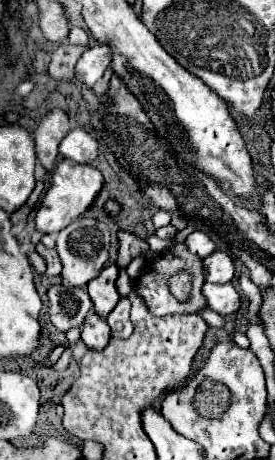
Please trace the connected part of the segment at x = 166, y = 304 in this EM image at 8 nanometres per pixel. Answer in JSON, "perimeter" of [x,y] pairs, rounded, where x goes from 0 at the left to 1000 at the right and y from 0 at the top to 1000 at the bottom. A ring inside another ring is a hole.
{"perimeter":[[[633,528],[618,541],[604,541],[596,550],[567,554],[560,563],[531,563],[531,580],[516,585],[509,602],[495,607],[487,624],[502,633],[502,641],[524,650],[524,659],[538,663],[538,672],[553,680],[727,680],[735,672],[756,672],[756,654],[742,650],[735,641],[735,620],[742,620],[742,576],[735,576],[735,563],[720,554],[698,554],[676,537],[676,528]],[[662,585],[684,585],[698,589],[705,598],[705,611],[698,611],[698,650],[691,659],[655,659],[640,646],[618,641],[611,633],[611,607],[640,593],[640,589],[662,589]]]}

